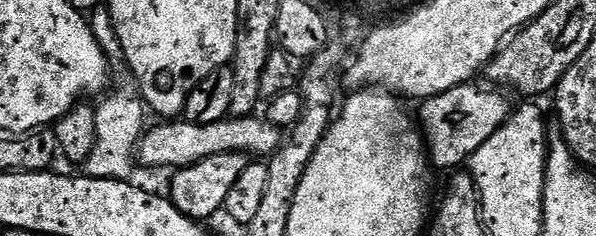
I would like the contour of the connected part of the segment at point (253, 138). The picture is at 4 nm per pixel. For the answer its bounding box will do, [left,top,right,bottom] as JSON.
[141,116,284,170]

